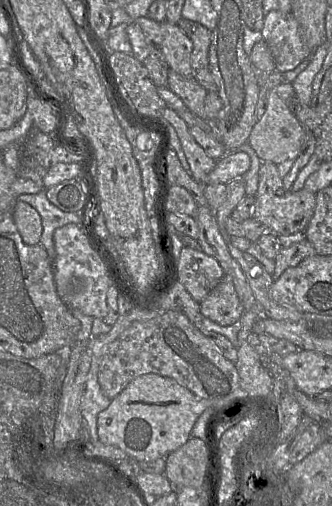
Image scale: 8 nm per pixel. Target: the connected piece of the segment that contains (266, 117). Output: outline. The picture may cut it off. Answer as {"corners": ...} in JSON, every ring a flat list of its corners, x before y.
{"corners":[[270,90,267,108,253,126,248,143,262,162,280,164,286,160,296,159,303,144,305,133,305,127,297,119,289,104,275,90]]}

